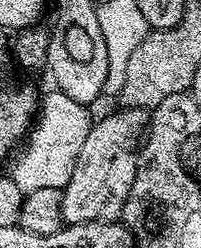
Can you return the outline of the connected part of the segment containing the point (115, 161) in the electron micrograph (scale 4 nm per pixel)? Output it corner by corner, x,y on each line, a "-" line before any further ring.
121,109
107,118
98,118
88,132
88,138
80,148
75,171
62,190
63,223
79,226
85,222
113,222
121,215
137,170
136,162
126,162
122,153
126,150
126,142
133,138
141,139
148,126
145,109

